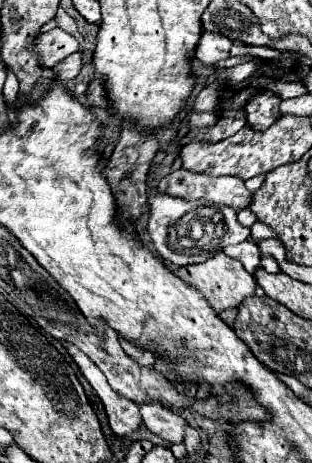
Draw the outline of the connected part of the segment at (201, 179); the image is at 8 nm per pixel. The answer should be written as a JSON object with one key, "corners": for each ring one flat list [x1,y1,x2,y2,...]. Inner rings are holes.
{"corners":[[175,170,159,182,159,192,169,192,185,200,205,200,209,204,225,204,233,210,251,206,253,192,249,192,237,176,209,176,187,170]]}

